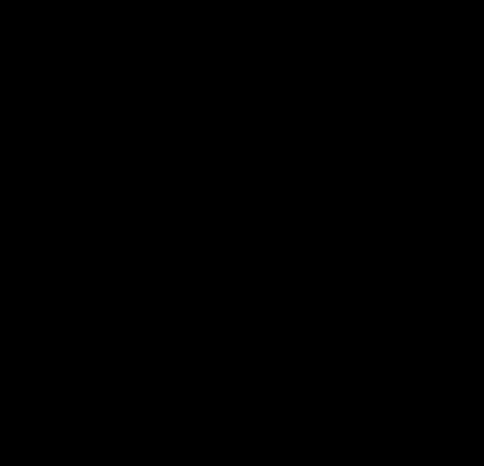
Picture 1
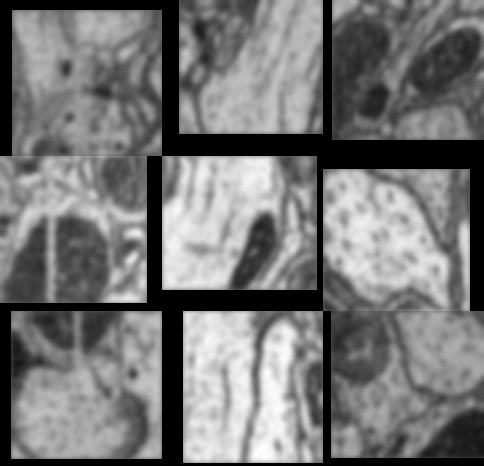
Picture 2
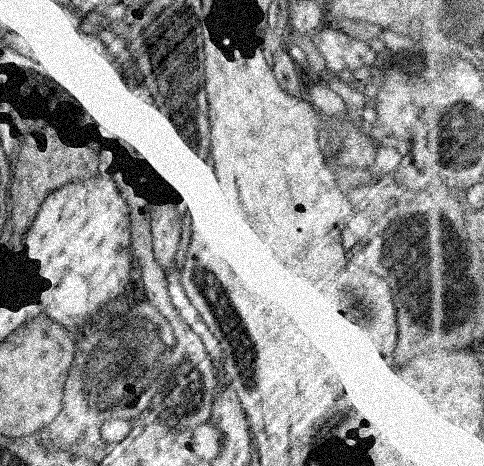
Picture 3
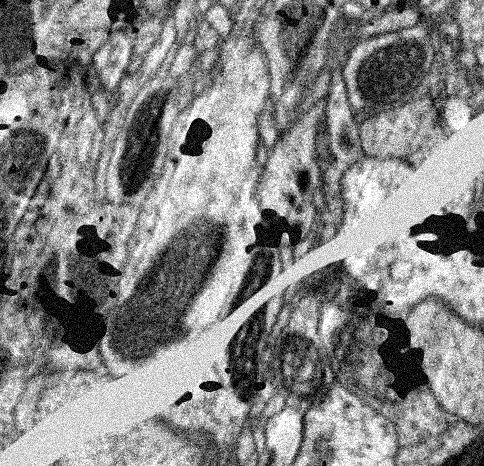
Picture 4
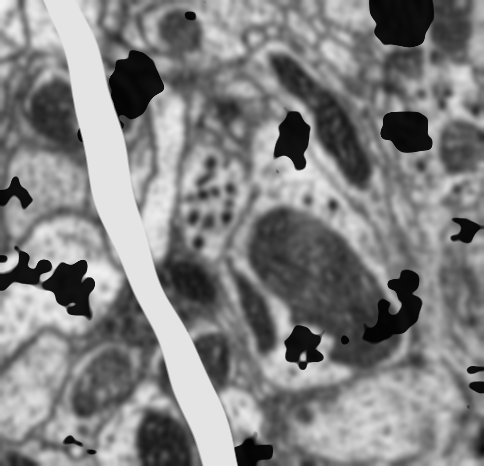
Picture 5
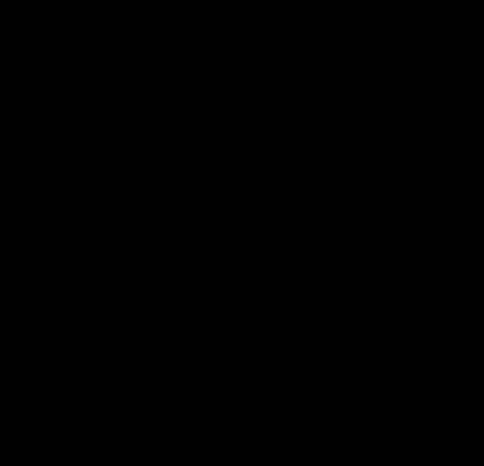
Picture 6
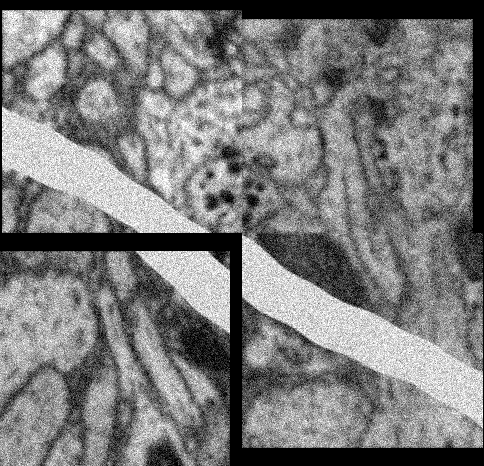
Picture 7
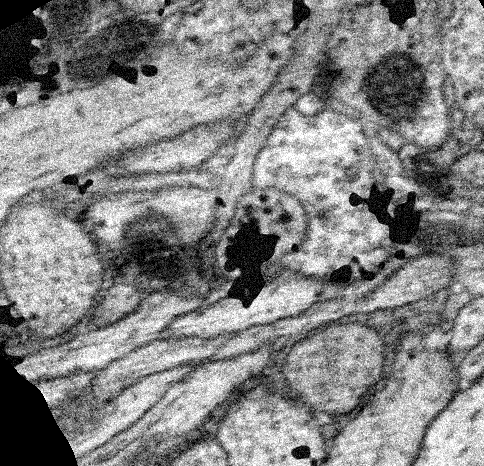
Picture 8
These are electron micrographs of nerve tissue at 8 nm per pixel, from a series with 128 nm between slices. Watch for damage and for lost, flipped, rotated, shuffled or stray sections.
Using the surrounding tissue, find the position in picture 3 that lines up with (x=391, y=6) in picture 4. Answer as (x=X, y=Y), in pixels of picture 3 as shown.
(x=83, y=15)

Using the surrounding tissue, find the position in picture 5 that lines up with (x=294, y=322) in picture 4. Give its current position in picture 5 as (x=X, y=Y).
(x=210, y=319)

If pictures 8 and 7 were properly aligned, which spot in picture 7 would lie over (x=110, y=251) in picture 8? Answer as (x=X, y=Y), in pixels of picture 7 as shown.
(x=275, y=361)

